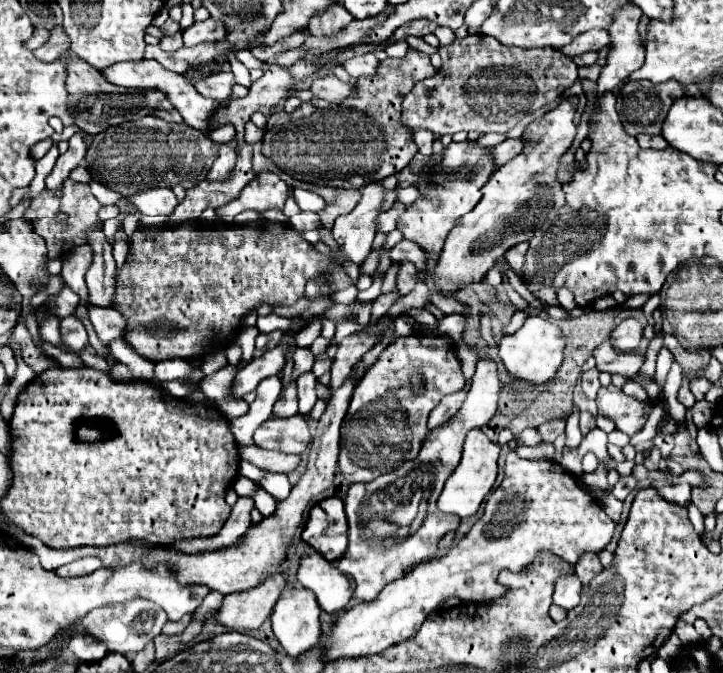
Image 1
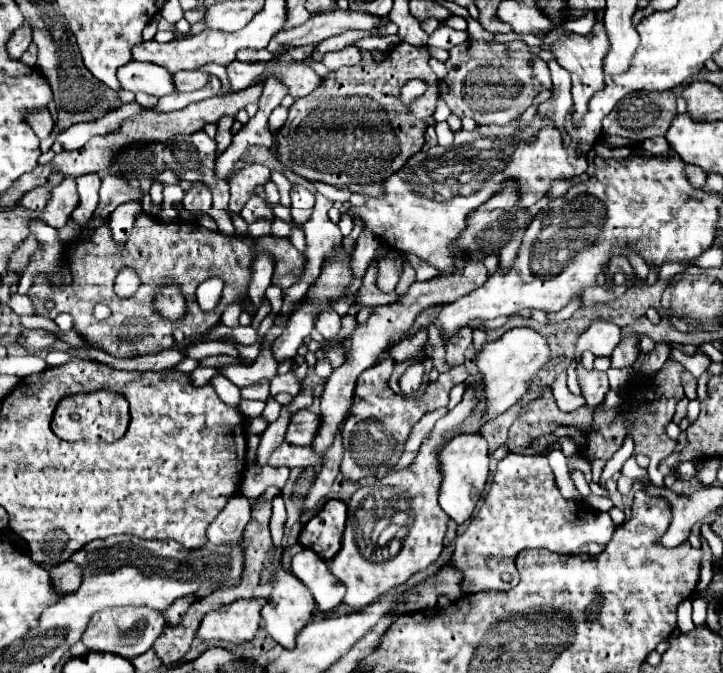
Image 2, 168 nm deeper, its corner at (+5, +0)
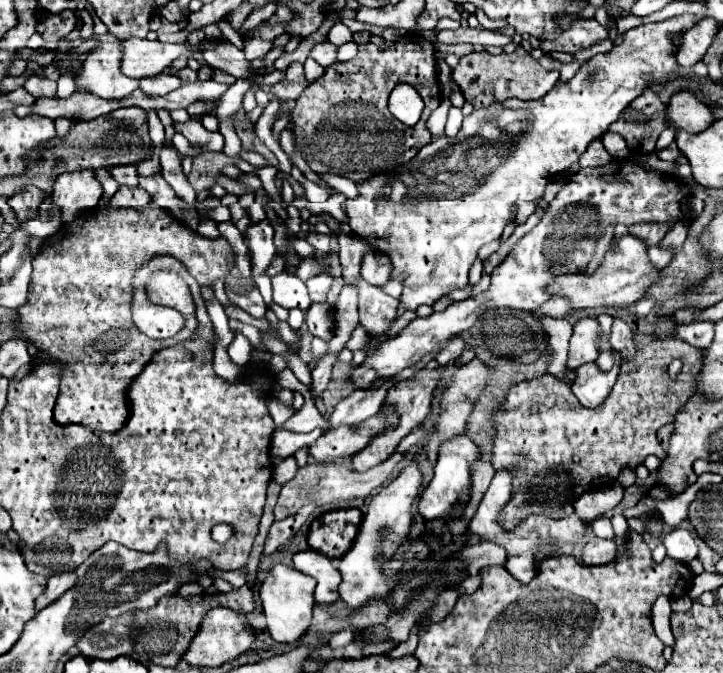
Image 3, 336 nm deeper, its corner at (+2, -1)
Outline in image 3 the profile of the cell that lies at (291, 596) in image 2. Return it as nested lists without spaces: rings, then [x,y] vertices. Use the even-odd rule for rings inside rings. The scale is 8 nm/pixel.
[[[276,564],[264,582],[260,584],[260,600],[262,600],[262,612],[268,620],[268,632],[276,642],[282,644],[296,644],[304,632],[308,630],[312,622],[312,606],[314,606],[314,588],[316,580],[310,576],[304,576],[292,566]]]

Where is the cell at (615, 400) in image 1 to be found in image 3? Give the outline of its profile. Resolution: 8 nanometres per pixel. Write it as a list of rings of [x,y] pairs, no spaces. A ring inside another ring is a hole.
[[[616,354],[616,366],[610,372],[600,370],[594,362],[576,368],[576,382],[572,384],[572,392],[576,394],[580,404],[586,408],[600,406],[600,402],[604,402],[604,398],[610,394],[616,382],[618,368],[620,368],[618,354]]]

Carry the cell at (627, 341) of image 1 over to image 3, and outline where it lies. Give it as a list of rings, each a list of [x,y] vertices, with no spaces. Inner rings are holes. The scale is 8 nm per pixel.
[[[582,318],[574,324],[574,332],[568,348],[568,362],[566,362],[570,370],[594,362],[598,358],[600,350],[596,336],[598,336],[598,322],[594,318]]]

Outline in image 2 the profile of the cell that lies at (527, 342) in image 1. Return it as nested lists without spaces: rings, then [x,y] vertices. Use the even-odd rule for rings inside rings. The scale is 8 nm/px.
[[[515,327],[509,329],[501,339],[487,343],[479,355],[477,355],[477,367],[483,375],[483,387],[485,387],[485,397],[489,401],[487,413],[483,415],[483,421],[495,419],[497,415],[505,413],[511,405],[519,403],[525,391],[531,389],[533,377],[545,369],[551,363],[551,349],[545,341],[545,337],[531,329],[531,327]]]

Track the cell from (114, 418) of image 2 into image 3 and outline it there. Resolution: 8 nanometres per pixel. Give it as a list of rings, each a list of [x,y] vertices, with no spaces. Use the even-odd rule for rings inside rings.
[[[106,204],[102,208],[94,206],[70,222],[62,226],[54,236],[46,238],[40,246],[36,258],[32,260],[32,276],[28,286],[28,302],[18,308],[14,328],[16,332],[38,352],[46,352],[52,360],[60,360],[66,364],[62,370],[60,396],[54,408],[54,420],[58,424],[86,424],[94,430],[120,430],[128,418],[126,392],[128,384],[140,370],[150,362],[152,354],[170,346],[168,340],[148,340],[142,336],[132,324],[132,276],[138,268],[144,266],[154,254],[172,254],[182,264],[186,264],[188,272],[198,280],[198,284],[210,284],[214,280],[226,278],[234,266],[234,254],[230,244],[224,238],[208,240],[180,220],[176,220],[166,208],[148,206],[148,208],[120,208]]]

